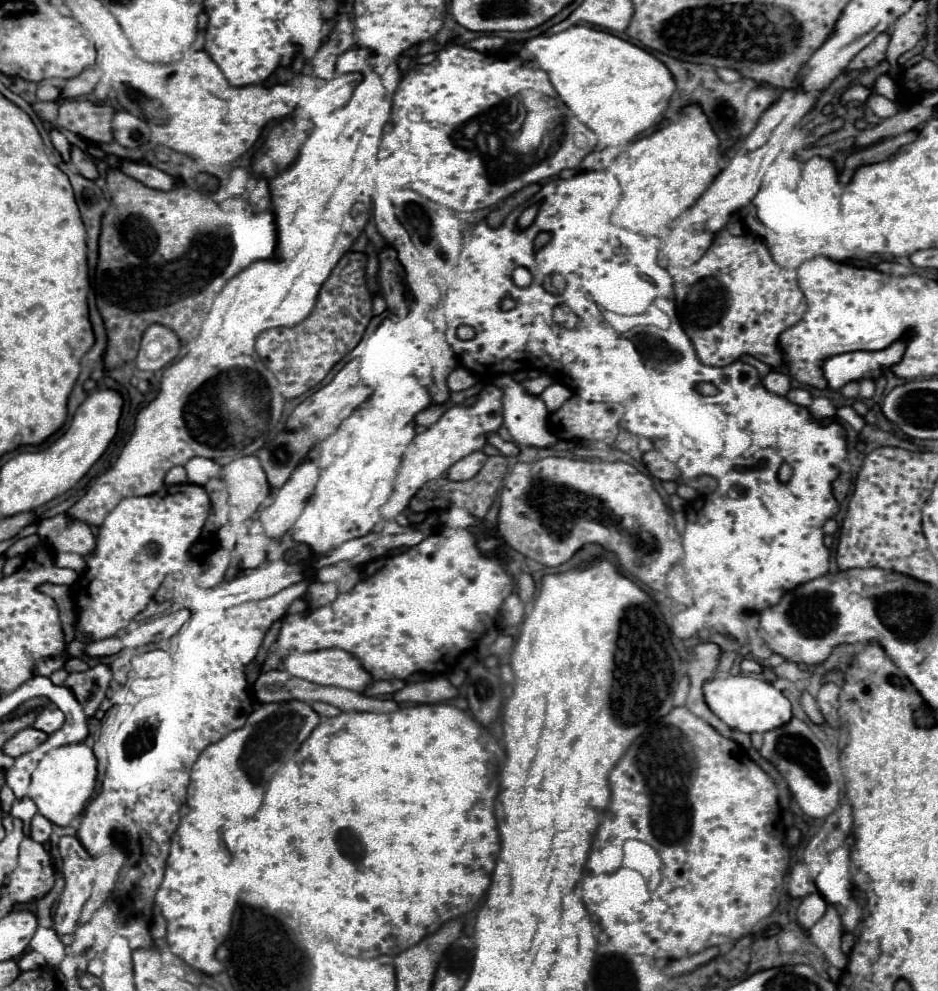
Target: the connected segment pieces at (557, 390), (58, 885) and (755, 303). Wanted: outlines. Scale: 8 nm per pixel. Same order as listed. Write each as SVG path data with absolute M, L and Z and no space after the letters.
M553 383L553 385L549 385L549 387L541 393L541 399L543 399L543 403L547 405L549 411L555 411L555 409L559 409L571 395L573 395L573 393L571 393L569 387L565 387L565 385L561 385L561 383Z
M57 875L57 877L55 877L55 887L53 887L43 899L39 899L39 901L35 903L35 907L37 907L37 917L39 917L39 925L41 925L41 927L51 927L51 925L53 925L53 921L51 921L51 907L53 907L53 903L61 897L63 887L65 887L65 881L63 881L61 875Z
M748 214L744 218L744 223L749 230L745 231L745 235L735 237L735 235L729 235L727 231L721 231L715 237L713 245L707 249L707 253L695 265L687 269L669 267L669 273L675 281L677 317L681 327L689 335L697 351L697 357L705 365L725 367L737 361L741 355L751 355L771 367L781 367L783 353L779 347L779 335L803 319L807 303L799 289L797 271L779 269L779 265L773 261L769 251L769 245L775 241L775 237L785 237L785 235L771 230L771 234L767 234L765 239L768 228L754 214Z

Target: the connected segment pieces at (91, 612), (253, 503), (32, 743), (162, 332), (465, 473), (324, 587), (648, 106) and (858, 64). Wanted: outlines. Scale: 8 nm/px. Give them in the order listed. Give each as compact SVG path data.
M183 483L165 487L147 497L123 499L97 533L95 553L87 555L87 571L79 579L91 579L87 587L73 587L79 619L77 637L91 633L91 641L113 637L145 609L165 575L185 565L189 547L199 539L211 511L205 487Z
M247 455L223 465L223 475L231 497L229 521L247 521L271 493L265 471L257 457Z
M29 727L29 729L23 729L23 731L19 731L17 735L13 735L13 737L5 743L3 749L5 749L7 755L11 755L11 757L19 757L19 755L23 755L23 753L35 749L37 745L41 745L47 737L49 737L47 733Z
M149 325L141 339L141 351L137 355L137 369L143 371L157 371L171 363L179 353L179 337L167 329L165 325Z
M475 451L475 453L469 453L467 457L459 459L449 471L447 471L447 477L451 481L467 481L471 477L475 477L479 473L479 469L485 465L487 461L487 455L483 451Z
M311 583L307 593L305 593L305 599L309 603L309 609L313 607L321 607L321 605L327 605L331 603L333 599L337 597L337 587L335 583Z
M587 25L527 41L482 35L465 46L486 53L498 51L508 43L523 44L521 55L549 75L563 103L599 137L601 145L617 147L637 139L661 119L675 91L671 71L657 57L617 35Z
M881 33L879 37L875 37L875 41L869 43L869 47L865 47L859 55L855 55L855 59L847 65L845 71L853 71L853 69L871 69L871 67L879 65L879 63L885 59L887 43L889 43L889 33Z

